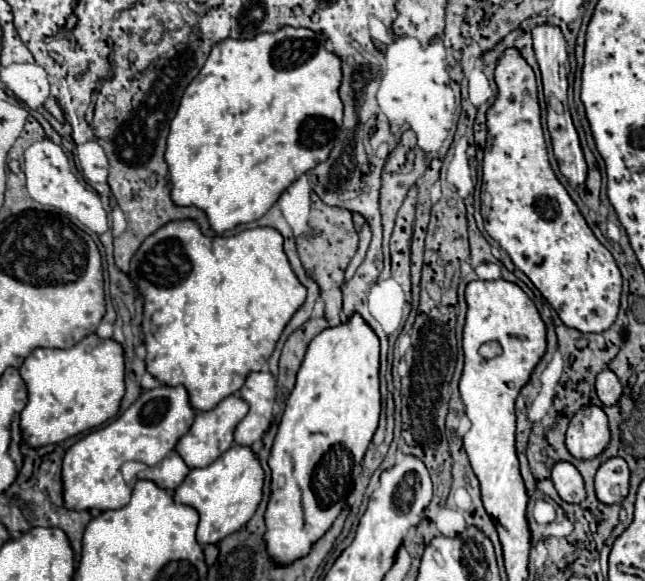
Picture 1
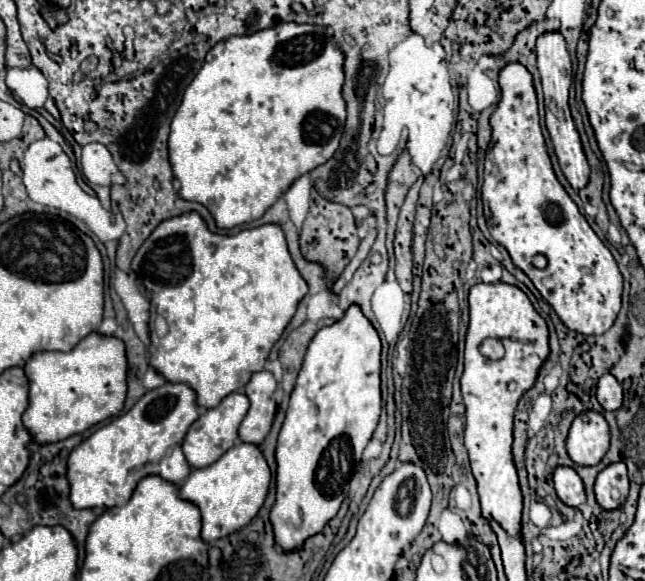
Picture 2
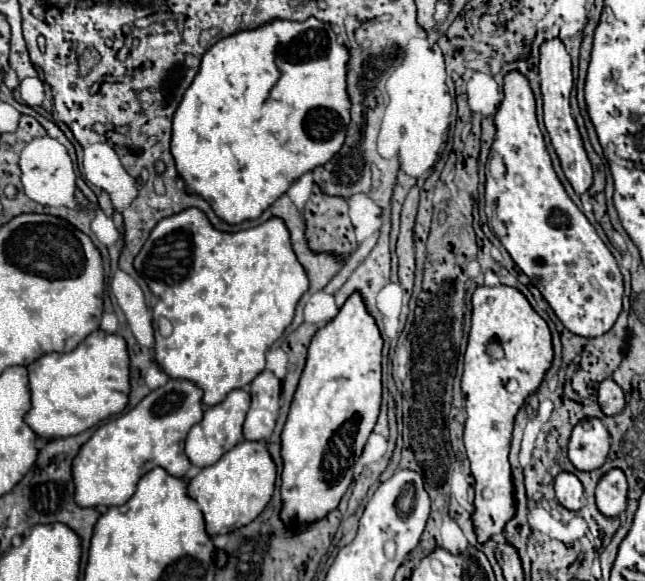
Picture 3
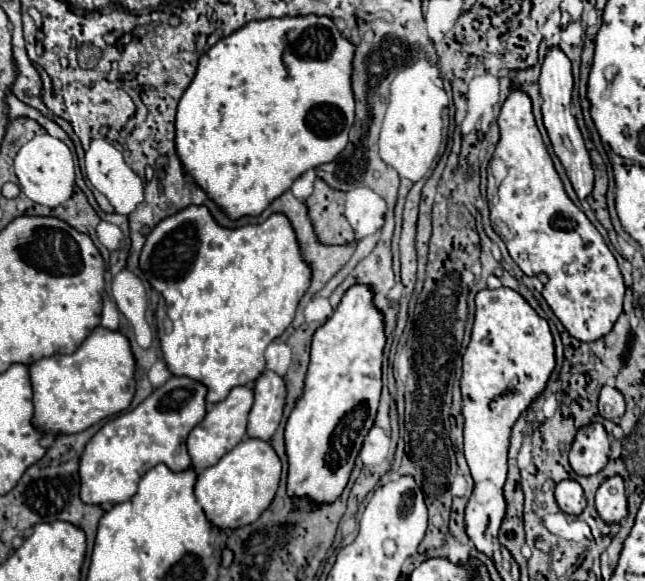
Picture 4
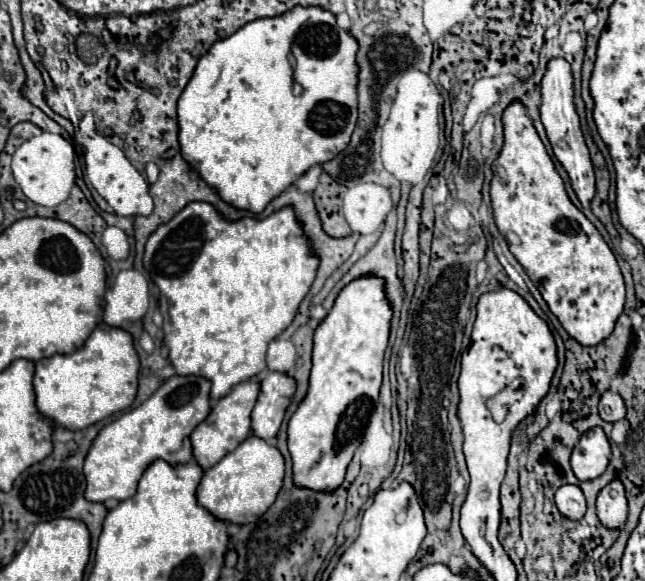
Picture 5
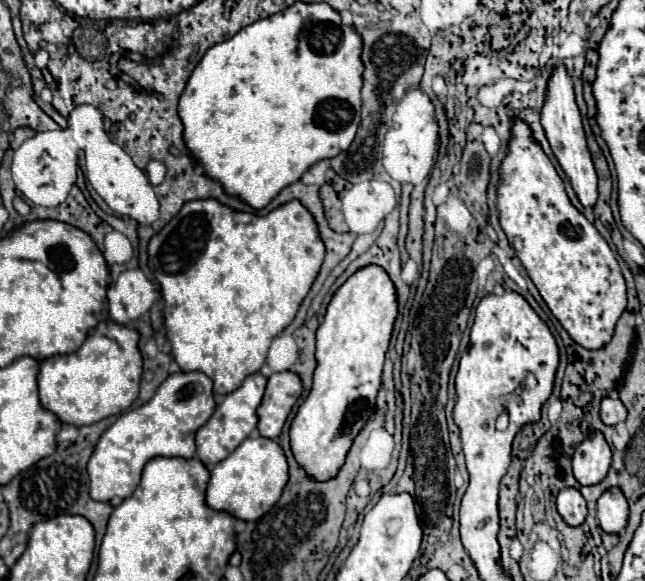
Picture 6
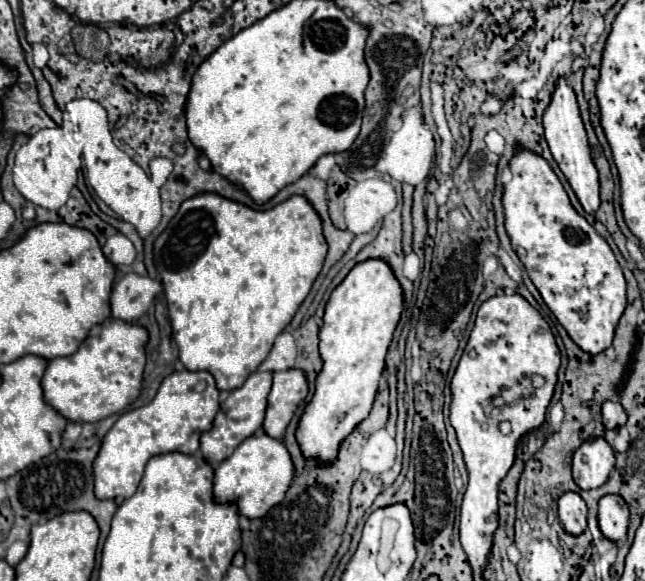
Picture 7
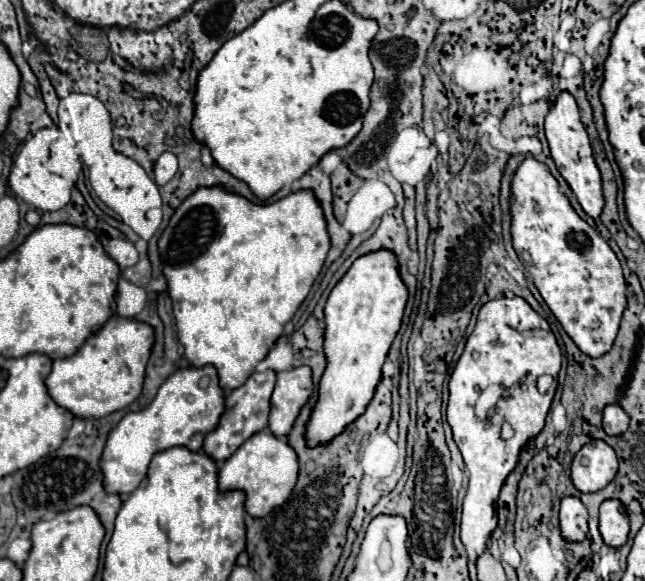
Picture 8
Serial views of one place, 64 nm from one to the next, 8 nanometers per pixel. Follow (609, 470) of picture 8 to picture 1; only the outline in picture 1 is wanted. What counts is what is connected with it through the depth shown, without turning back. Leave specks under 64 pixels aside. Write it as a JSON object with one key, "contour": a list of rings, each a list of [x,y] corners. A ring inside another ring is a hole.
{"contour":[[[586,406],[574,414],[566,432],[566,448],[578,460],[592,460],[610,442],[608,420],[602,408]]]}

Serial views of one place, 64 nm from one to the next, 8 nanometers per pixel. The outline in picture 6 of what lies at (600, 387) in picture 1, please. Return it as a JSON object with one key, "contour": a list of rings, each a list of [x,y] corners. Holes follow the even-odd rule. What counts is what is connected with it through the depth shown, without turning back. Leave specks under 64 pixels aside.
{"contour":[[[604,398],[600,406],[600,416],[606,426],[616,426],[626,420],[626,408],[618,398]]]}

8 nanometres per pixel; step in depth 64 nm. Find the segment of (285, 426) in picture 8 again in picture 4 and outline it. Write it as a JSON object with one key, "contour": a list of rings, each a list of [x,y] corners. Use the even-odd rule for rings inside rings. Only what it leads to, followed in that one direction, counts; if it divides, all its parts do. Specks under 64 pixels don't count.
{"contour":[[[272,370],[260,374],[254,382],[254,406],[248,418],[248,436],[270,440],[282,420],[286,404],[286,380]]]}

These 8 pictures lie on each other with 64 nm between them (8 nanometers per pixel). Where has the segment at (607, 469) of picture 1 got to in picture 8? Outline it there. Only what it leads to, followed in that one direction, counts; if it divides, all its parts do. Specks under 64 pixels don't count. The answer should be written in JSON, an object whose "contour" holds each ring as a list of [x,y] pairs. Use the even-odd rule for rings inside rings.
{"contour":[[[606,500],[600,506],[600,534],[612,548],[620,548],[628,540],[628,514],[622,502]]]}

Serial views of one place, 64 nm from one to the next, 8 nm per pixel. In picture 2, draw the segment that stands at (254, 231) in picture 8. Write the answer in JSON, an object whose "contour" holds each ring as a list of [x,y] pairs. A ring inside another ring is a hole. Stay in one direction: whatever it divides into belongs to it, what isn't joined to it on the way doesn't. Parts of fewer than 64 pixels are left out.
{"contour":[[[186,212],[180,214],[176,218],[168,218],[162,224],[158,224],[158,228],[148,236],[148,240],[142,244],[142,248],[136,252],[134,260],[132,260],[132,270],[136,272],[136,276],[142,280],[142,284],[146,286],[146,290],[150,292],[150,319],[149,319],[149,335],[150,335],[150,366],[156,368],[156,372],[160,372],[168,382],[184,382],[188,384],[194,392],[196,392],[196,400],[200,406],[204,408],[214,408],[222,402],[222,398],[226,398],[232,392],[238,392],[240,388],[244,388],[250,380],[250,376],[254,372],[264,370],[264,362],[268,360],[270,348],[274,346],[274,342],[282,336],[284,328],[290,324],[298,302],[304,298],[304,294],[308,292],[308,284],[306,280],[300,276],[290,252],[288,252],[288,244],[286,244],[286,236],[280,228],[280,224],[264,224],[258,228],[250,228],[250,230],[242,230],[236,236],[220,236],[208,230],[206,222],[202,220],[202,216],[198,212]]]}

